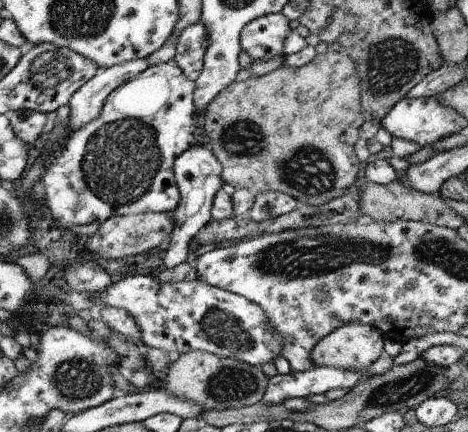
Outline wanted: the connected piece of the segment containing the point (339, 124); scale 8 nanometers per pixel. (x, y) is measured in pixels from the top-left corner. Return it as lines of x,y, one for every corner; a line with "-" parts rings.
327,50
323,54
315,54
313,59
302,67
278,67
260,77
249,76
245,81
236,83
234,80
226,85
209,102
203,112
201,120
202,136
210,147
211,153
217,158
221,169
221,179
234,189
247,189
247,191
263,193
266,191
281,192
294,197
299,204
308,206
323,205
332,199
341,197
346,189
355,181
359,173
359,160
353,151
353,144
360,137
360,125
364,122
360,109
359,78
354,63
346,53
337,53

